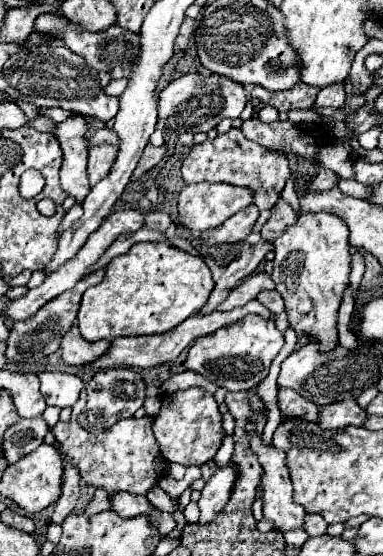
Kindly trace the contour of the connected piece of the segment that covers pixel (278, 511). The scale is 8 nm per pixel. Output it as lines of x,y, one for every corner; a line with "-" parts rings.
257,434
251,436
251,448
259,456
259,462
263,466
263,488
265,488
263,520
271,520
275,524
275,528
281,530
281,532
293,530
293,528
303,528
307,512
299,504
293,502
293,486
291,486
291,478
289,478
289,468
285,466
283,452
275,450
273,446
263,446
261,436
257,436

